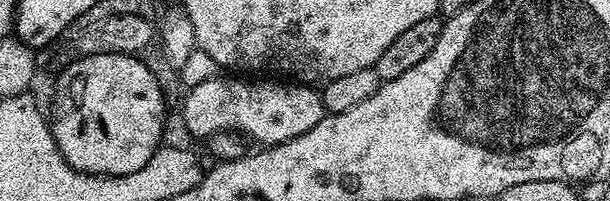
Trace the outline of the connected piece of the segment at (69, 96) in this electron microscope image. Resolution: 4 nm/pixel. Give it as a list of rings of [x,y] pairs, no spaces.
[[[103,53],[102,55],[83,57],[67,65],[55,78],[55,81],[56,98],[52,101],[50,128],[52,138],[56,141],[55,149],[64,156],[66,163],[70,163],[72,169],[76,169],[80,173],[95,173],[97,177],[117,177],[118,175],[130,175],[130,171],[139,171],[142,167],[146,167],[147,161],[150,160],[150,155],[154,155],[161,144],[160,136],[164,133],[164,108],[166,108],[166,102],[164,93],[158,87],[154,75],[137,57],[131,57],[125,53]]]

